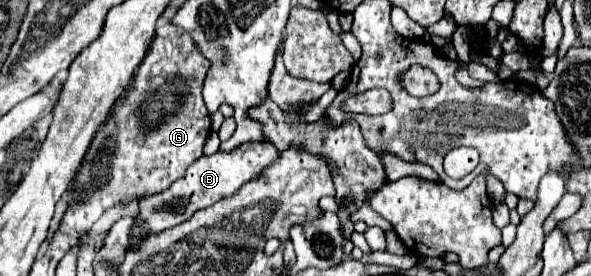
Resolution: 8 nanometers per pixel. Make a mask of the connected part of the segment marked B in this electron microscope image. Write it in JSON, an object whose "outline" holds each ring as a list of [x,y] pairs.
{"outline":[[[252,141],[252,143],[244,143],[238,149],[234,149],[232,153],[214,153],[214,155],[202,155],[194,165],[190,165],[190,169],[186,171],[184,179],[174,181],[174,185],[170,185],[170,189],[152,195],[152,197],[144,197],[140,199],[140,213],[134,217],[136,225],[132,229],[132,237],[134,235],[144,235],[144,233],[160,233],[164,229],[170,229],[186,219],[190,219],[194,215],[194,211],[204,209],[214,205],[216,201],[230,197],[234,193],[238,193],[238,189],[246,183],[246,181],[254,181],[262,175],[262,171],[266,167],[272,165],[272,161],[278,159],[278,149],[270,143],[270,141]]]}

